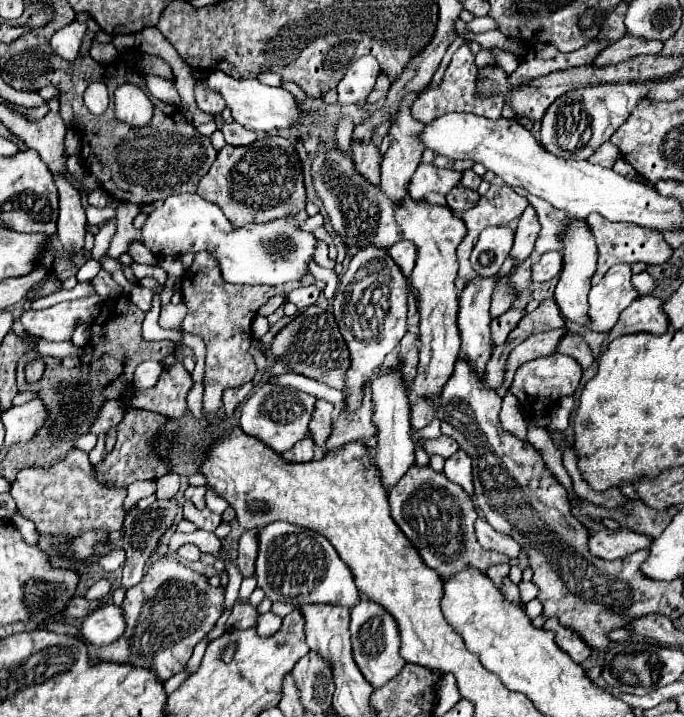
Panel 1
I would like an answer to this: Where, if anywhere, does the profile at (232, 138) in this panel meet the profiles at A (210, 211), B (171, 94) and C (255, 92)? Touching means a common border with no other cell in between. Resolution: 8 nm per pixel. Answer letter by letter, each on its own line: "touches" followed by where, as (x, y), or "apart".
A: apart
B: apart
C: touches (246, 128)

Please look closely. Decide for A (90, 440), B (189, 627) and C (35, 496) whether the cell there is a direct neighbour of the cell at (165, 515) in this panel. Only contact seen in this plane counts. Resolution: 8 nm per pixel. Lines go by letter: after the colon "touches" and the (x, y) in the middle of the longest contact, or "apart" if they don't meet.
A: apart
B: touches (138, 582)
C: touches (124, 517)

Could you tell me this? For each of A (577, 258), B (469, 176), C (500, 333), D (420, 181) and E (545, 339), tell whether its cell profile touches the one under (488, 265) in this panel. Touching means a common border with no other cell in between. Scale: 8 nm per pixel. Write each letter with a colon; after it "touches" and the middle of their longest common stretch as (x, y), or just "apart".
A: apart
B: apart
C: apart
D: apart
E: apart

